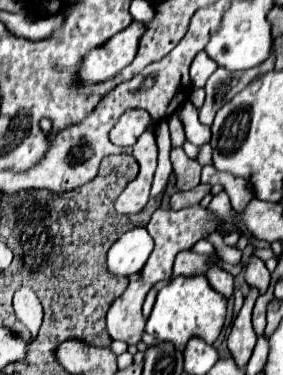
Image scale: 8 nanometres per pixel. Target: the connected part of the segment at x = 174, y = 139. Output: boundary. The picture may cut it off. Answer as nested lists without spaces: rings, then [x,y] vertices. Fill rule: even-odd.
[[[177,112],[167,118],[167,124],[169,124],[169,132],[171,132],[171,144],[173,144],[173,146],[183,146],[183,142],[185,142],[187,138],[185,138],[183,122],[181,122],[181,118],[177,116]]]

